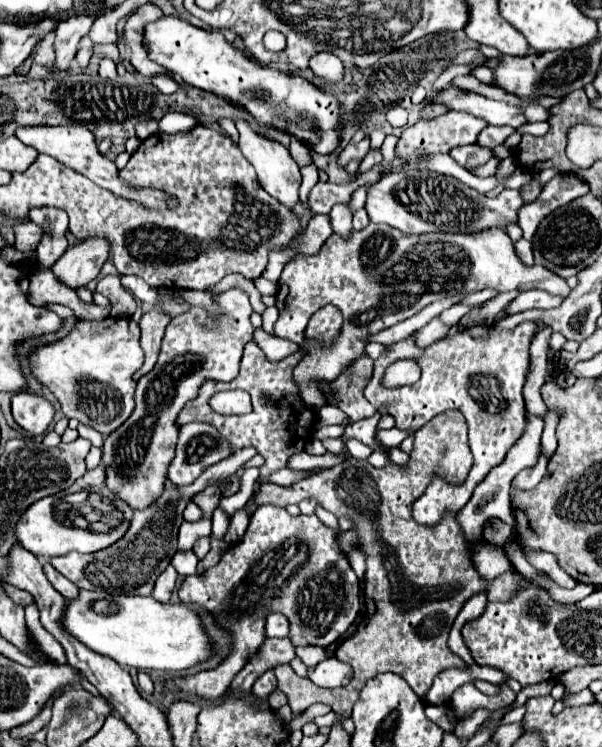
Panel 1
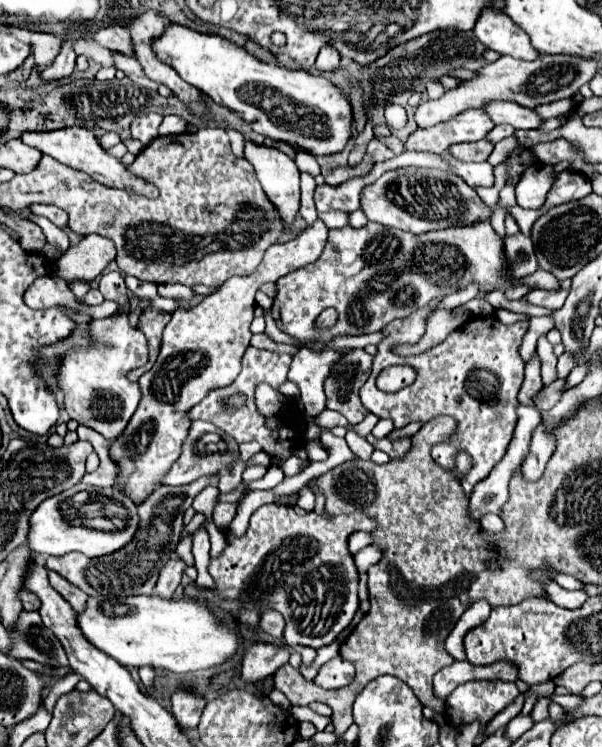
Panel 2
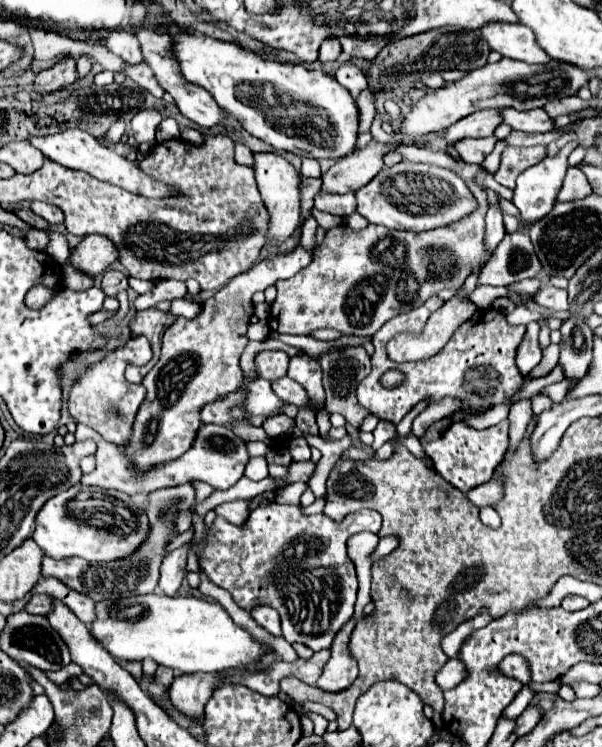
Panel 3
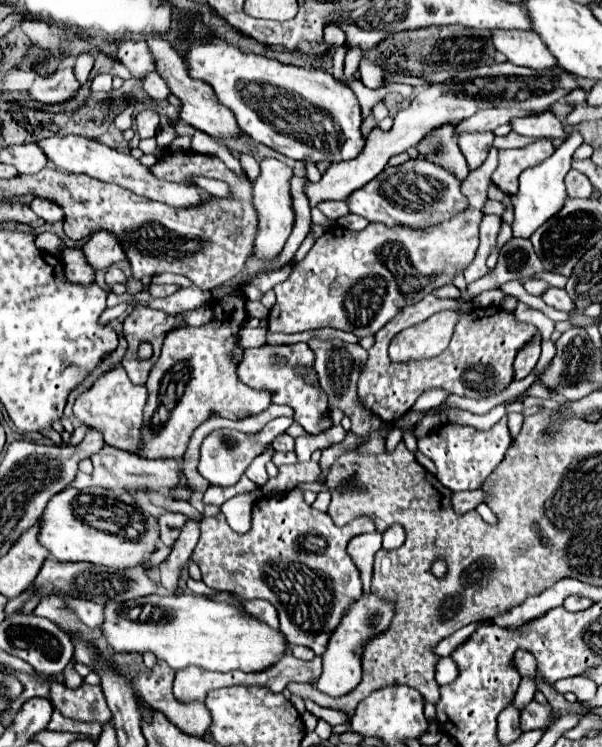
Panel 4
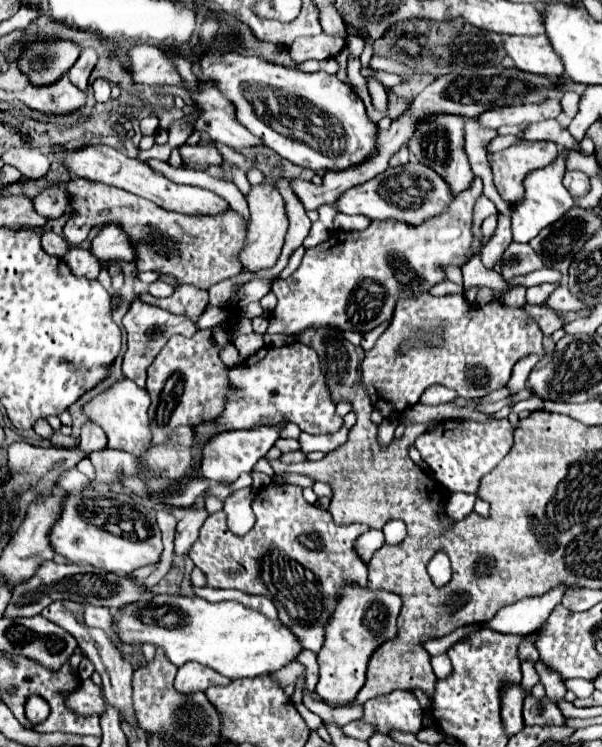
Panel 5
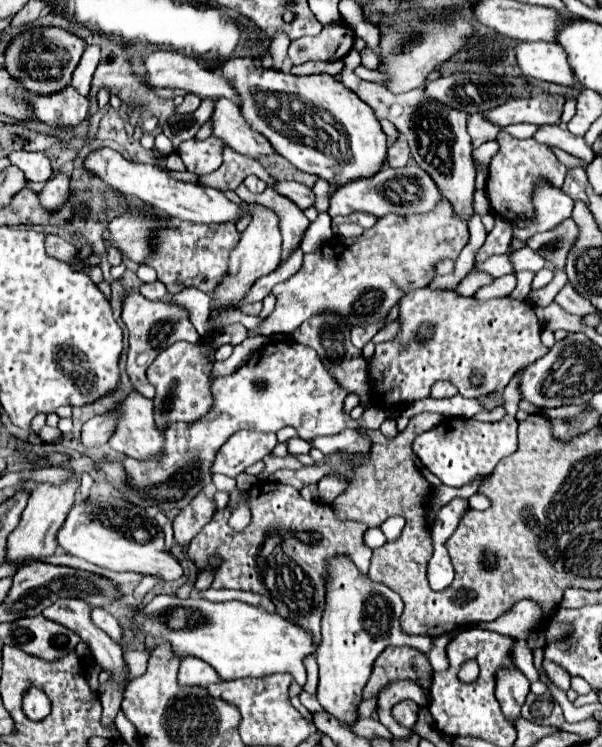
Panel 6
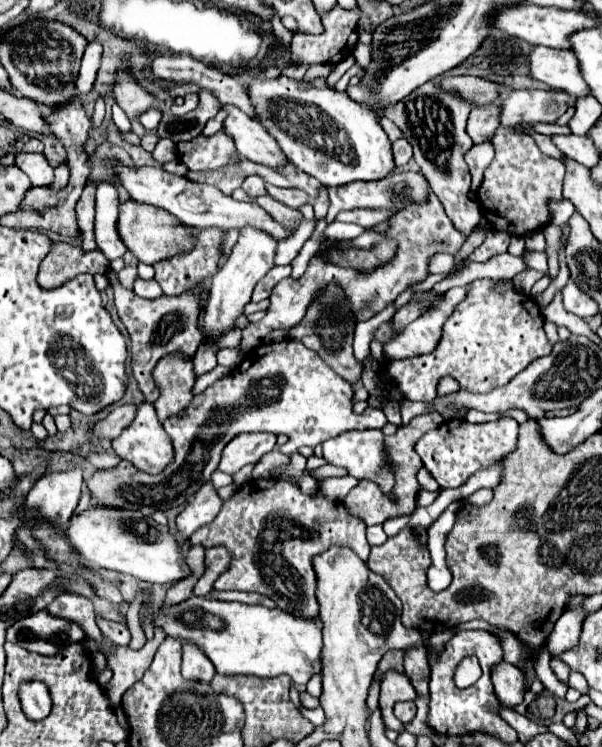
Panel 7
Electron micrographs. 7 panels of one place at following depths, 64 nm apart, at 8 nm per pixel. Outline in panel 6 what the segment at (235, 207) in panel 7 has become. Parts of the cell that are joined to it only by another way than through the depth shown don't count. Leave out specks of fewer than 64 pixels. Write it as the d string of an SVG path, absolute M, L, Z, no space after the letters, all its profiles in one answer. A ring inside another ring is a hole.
M102 148L102 150L92 152L86 158L84 168L88 172L96 174L98 178L102 178L112 188L124 192L126 196L136 196L144 204L150 204L152 208L164 212L168 218L178 218L178 220L186 220L186 222L194 222L194 224L224 224L224 222L236 224L244 216L244 210L238 204L234 204L232 200L228 200L220 190L206 188L206 186L200 186L194 182L176 180L166 170L152 166L152 164L128 162L122 154L118 154L112 148Z

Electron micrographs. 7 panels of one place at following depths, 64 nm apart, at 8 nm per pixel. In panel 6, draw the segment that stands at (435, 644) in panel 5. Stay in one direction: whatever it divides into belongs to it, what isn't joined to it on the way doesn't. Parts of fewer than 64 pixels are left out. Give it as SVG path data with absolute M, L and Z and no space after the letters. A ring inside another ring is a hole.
M332 556L326 560L326 606L322 614L322 642L316 652L318 666L320 666L320 684L318 684L318 702L322 708L332 714L340 724L352 728L358 720L358 706L362 702L362 690L372 674L374 660L382 654L382 648L388 646L410 646L410 648L426 648L426 654L432 648L432 638L426 636L412 636L402 632L400 628L400 614L402 614L402 600L396 592L392 592L386 584L378 584L362 574L356 564L348 556Z

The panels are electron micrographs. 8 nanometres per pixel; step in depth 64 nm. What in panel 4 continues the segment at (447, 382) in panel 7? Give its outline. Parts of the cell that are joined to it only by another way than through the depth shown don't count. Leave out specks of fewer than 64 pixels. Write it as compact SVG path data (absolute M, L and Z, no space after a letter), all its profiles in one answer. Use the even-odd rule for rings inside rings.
M430 388L430 390L426 390L418 400L416 400L416 404L414 404L414 408L412 410L424 410L424 408L434 408L434 406L440 406L446 398L450 396L450 392L446 392L446 390L442 390L442 388Z

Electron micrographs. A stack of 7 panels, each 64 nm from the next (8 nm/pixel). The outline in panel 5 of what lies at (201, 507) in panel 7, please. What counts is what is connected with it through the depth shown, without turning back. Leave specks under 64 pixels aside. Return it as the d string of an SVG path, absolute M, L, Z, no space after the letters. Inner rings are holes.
M196 504L184 510L184 514L178 518L178 524L176 524L176 540L174 540L176 554L188 554L206 518L208 518L208 512L204 508L196 508Z

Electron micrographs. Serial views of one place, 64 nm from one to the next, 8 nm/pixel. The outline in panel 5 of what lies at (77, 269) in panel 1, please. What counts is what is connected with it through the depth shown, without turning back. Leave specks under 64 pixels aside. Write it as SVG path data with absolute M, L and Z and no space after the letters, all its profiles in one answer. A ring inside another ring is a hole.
M108 224L100 230L100 234L92 242L92 254L98 260L136 260L136 250L130 244L130 236L118 224Z

